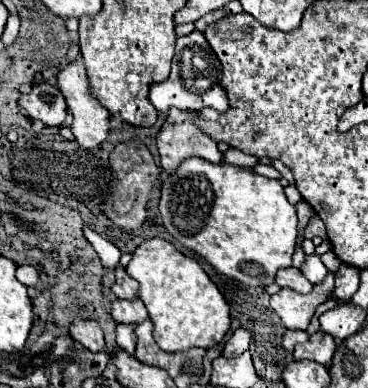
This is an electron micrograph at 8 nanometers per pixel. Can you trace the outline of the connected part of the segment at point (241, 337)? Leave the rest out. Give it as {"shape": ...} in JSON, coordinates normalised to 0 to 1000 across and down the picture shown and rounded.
{"shape":[[[641,845],[630,871],[620,876],[614,897],[609,897],[609,918],[614,923],[641,923],[641,912],[668,907],[679,892],[679,856],[668,845]]]}

